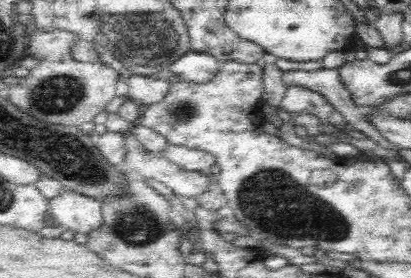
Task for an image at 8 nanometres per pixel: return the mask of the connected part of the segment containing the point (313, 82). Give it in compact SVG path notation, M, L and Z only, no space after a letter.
M320 68L313 71L303 71L303 70L291 70L290 72L283 72L283 81L289 85L302 85L307 89L312 89L313 91L318 91L321 95L324 95L324 98L334 107L337 111L340 111L346 119L346 123L349 124L352 128L361 133L365 133L368 139L377 141L381 147L385 149L393 149L392 143L389 143L387 139L383 137L383 134L372 125L370 121L365 120L361 116L362 109L352 100L351 94L347 91L345 84L341 81L340 68Z

